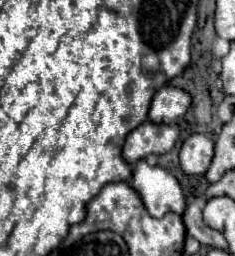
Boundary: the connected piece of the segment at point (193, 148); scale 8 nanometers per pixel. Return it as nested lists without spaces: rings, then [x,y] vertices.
[[[193,133],[183,141],[179,161],[187,175],[203,175],[213,159],[213,137],[205,133]]]

